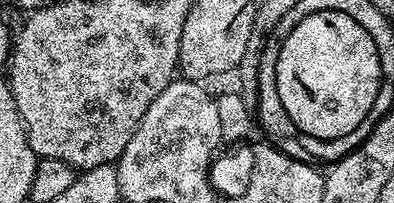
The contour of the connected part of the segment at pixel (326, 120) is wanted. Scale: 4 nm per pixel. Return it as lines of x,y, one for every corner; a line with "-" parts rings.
313,16
289,36
289,44
281,52
277,84
281,84
283,107
301,136
343,138
343,134
358,131
374,111
369,100
377,92
377,52
373,52
369,36
353,20
345,20
345,16

